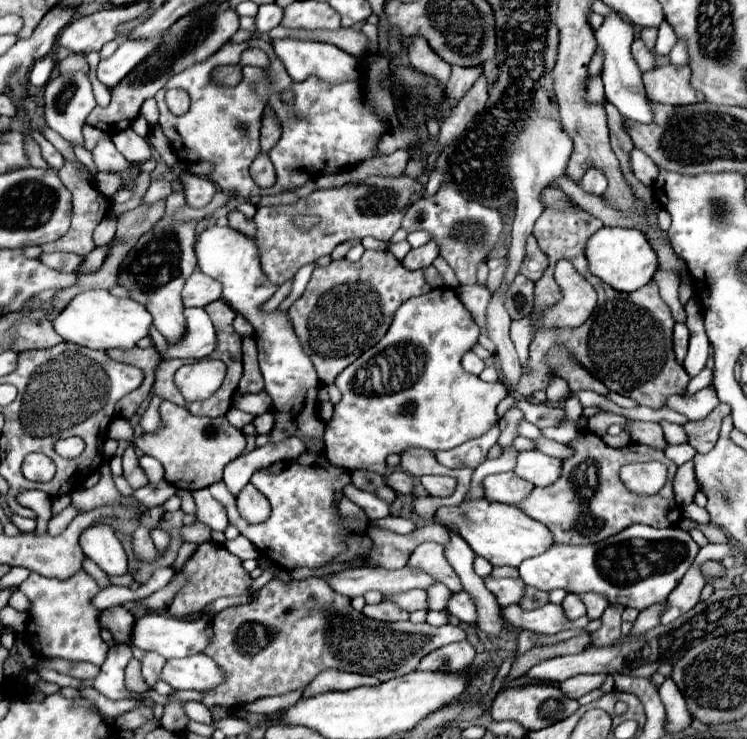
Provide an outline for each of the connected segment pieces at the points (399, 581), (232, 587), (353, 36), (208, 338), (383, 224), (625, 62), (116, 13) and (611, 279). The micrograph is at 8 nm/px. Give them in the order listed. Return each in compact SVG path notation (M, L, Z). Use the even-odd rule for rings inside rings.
M362 567L352 571L340 571L338 575L332 575L328 579L328 585L346 595L346 597L358 597L364 595L370 589L376 589L380 593L396 593L396 591L410 591L410 589L426 589L428 585L438 583L428 573L418 569L398 569L388 571L380 567Z
M206 541L206 543L198 545L198 549L184 563L180 573L186 577L186 583L176 593L174 601L168 607L168 613L176 619L184 619L184 617L204 613L206 607L210 603L214 603L216 599L220 599L220 597L242 597L242 595L248 597L248 595L252 595L252 591L250 591L250 585L252 585L250 573L242 567L242 561L236 555L232 555L222 543Z
M274 27L270 31L270 39L284 39L284 37L294 37L294 39L308 39L308 41L324 41L324 43L332 43L340 49L344 49L350 55L360 55L366 51L368 39L362 31L356 29L336 29L336 31L324 31L324 29L316 29L316 31L308 31L308 29L288 29L288 27Z
M184 309L184 317L188 323L188 335L184 335L180 343L168 343L166 351L160 353L162 361L202 359L216 347L216 333L204 309Z
M408 175L398 177L372 177L364 185L344 185L340 189L314 191L312 195L300 199L294 205L280 207L258 207L254 223L258 225L256 247L260 253L260 265L270 283L282 285L296 275L296 271L308 263L314 263L322 255L330 255L334 247L348 239L362 239L372 235L380 241L390 241L390 237L400 229L406 209L424 195L418 181ZM298 215L318 215L320 221L312 229L298 229L294 217Z
M616 11L604 17L602 27L596 31L596 41L598 41L598 51L604 57L602 65L602 81L606 89L606 99L618 107L624 119L632 119L638 123L650 123L652 121L652 111L646 99L646 91L642 85L642 73L630 53L632 41L634 41L634 29L628 21L624 21Z
M150 3L126 5L110 11L98 11L82 19L74 19L58 37L62 47L72 49L72 53L100 51L102 45L116 39L116 27L134 21L148 11Z
M602 227L596 231L586 243L586 259L590 271L608 283L616 291L636 291L646 285L652 275L656 273L656 253L646 241L646 237L638 229L624 229L624 227Z

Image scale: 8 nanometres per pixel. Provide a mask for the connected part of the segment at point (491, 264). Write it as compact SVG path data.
M500 257L500 259L488 259L488 269L490 269L490 273L488 273L488 281L484 283L484 287L490 293L494 293L498 289L500 281L502 281L502 275L504 275L504 269L506 269L506 259L504 257Z

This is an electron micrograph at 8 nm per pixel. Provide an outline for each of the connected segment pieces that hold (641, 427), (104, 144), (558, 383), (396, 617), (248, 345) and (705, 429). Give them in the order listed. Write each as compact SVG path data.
M628 419L628 433L630 433L632 441L636 441L636 443L644 443L644 445L650 445L656 449L666 447L662 427L658 423L644 423L644 421L636 421L636 419Z
M100 141L96 145L96 149L92 151L94 155L94 163L100 171L106 171L106 173L118 173L122 177L130 177L130 181L124 181L124 183L132 183L134 181L134 175L132 175L132 165L118 153L118 149L114 147L112 141Z
M553 377L546 389L546 396L549 401L562 401L567 393L568 384L559 377Z
M382 599L376 605L366 605L362 609L362 613L372 619L378 619L378 621L404 621L410 617L408 611L396 607L396 603L388 603L388 599Z
M246 337L242 343L244 351L244 375L240 379L238 391L240 393L260 393L264 389L264 381L258 369L258 349L254 337Z
M720 403L708 417L702 421L688 421L684 423L684 431L688 435L688 445L692 445L698 453L706 453L714 447L720 431L722 419L730 413L728 403Z

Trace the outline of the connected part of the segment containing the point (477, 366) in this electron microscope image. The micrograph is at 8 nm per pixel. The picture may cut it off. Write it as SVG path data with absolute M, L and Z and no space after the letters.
M468 351L468 353L462 357L462 367L464 367L464 371L468 371L468 373L472 373L472 375L480 375L486 365L484 365L484 361L482 361L478 355L474 355L472 351Z

